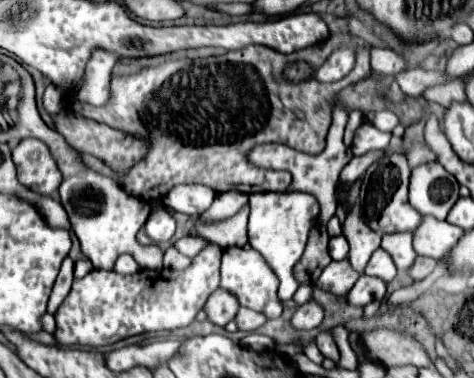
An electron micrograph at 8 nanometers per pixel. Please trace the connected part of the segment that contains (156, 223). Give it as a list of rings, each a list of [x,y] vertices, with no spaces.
[[[158,206],[156,210],[150,212],[144,232],[150,238],[150,242],[154,242],[154,244],[168,242],[168,240],[172,240],[174,232],[176,232],[176,220],[164,206]]]

